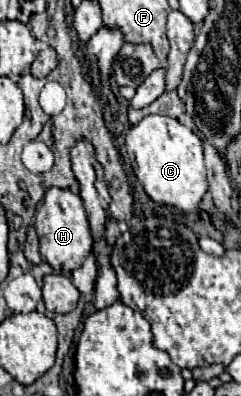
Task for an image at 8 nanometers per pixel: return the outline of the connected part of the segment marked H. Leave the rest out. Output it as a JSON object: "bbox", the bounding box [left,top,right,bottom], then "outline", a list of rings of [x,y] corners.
{"bbox":[33,188,93,274],"outline":[[[49,188],[33,216],[33,226],[39,236],[41,256],[51,264],[53,270],[59,270],[63,274],[73,272],[75,268],[79,268],[85,262],[85,258],[93,250],[93,236],[91,236],[91,228],[87,222],[83,202],[71,190]]]}

